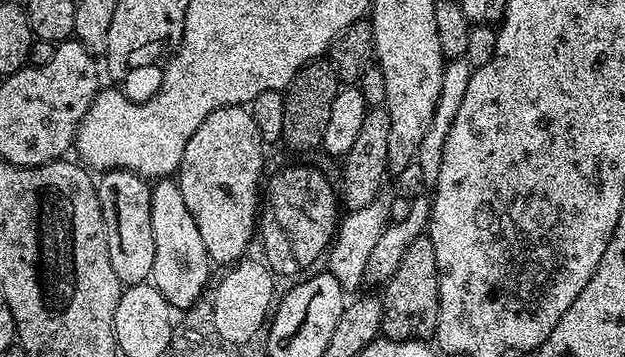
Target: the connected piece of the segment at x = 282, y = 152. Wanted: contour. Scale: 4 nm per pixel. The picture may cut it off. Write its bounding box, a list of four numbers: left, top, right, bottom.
[225,46,359,196]

